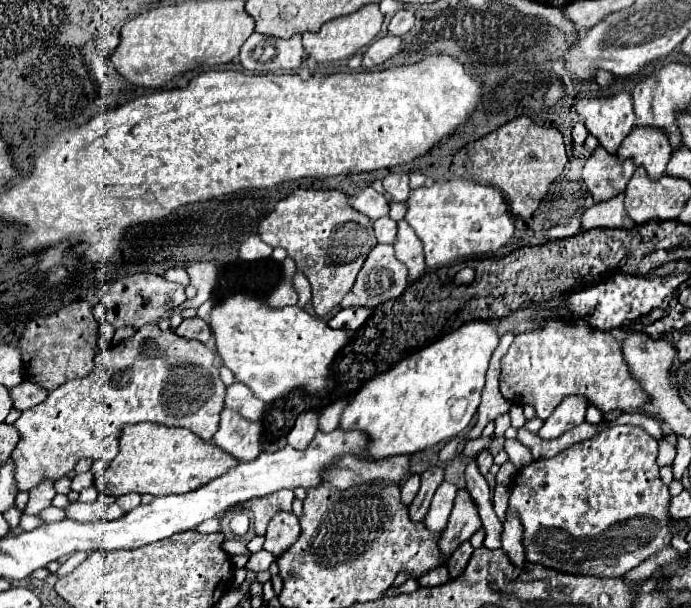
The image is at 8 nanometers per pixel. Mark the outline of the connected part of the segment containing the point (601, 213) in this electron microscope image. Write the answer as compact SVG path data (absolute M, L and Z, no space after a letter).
M617 194L605 202L595 202L583 212L581 230L589 228L633 228L635 222L629 218L623 206L623 194Z

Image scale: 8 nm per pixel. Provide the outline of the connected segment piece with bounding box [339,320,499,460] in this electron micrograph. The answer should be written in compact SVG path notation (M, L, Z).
M473 320L463 324L453 334L445 334L435 344L365 382L345 408L339 426L367 432L373 442L365 456L373 460L423 452L457 436L479 408L485 374L497 344L499 332L491 322Z

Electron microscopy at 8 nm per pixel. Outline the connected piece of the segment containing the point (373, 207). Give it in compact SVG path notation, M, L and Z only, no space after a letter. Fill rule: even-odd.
M371 186L363 188L353 200L351 200L353 208L361 214L365 214L371 222L375 222L381 216L389 214L389 202L385 200L383 194L379 194L377 190L373 190Z

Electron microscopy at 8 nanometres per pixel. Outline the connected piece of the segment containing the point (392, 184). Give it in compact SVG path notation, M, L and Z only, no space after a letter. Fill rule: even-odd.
M389 174L383 178L383 188L393 202L405 202L409 196L409 176L407 174Z

